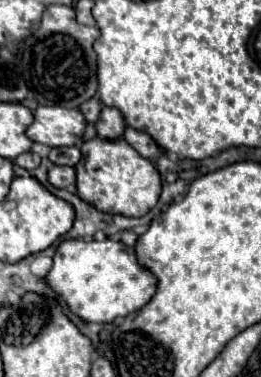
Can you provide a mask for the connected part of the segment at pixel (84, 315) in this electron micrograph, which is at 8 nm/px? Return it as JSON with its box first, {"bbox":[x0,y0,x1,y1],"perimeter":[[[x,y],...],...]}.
{"bbox":[45,239,157,323],"perimeter":[[[65,239],[59,243],[55,257],[53,257],[53,269],[45,275],[45,283],[67,303],[73,315],[81,317],[87,323],[111,323],[117,317],[125,317],[139,307],[143,307],[155,293],[157,279],[153,277],[151,271],[143,269],[137,259],[135,251],[125,247],[121,241],[81,241],[81,239]]]}

